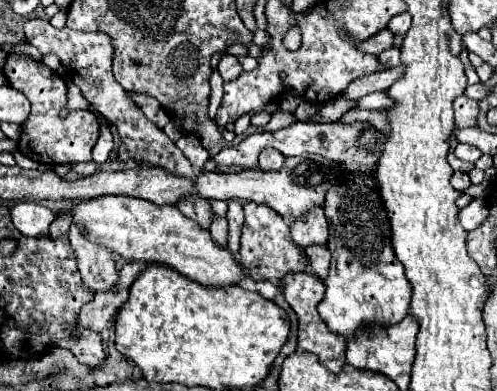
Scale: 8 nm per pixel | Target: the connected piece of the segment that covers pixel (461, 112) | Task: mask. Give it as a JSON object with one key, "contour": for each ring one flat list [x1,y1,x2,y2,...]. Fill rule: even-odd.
{"contour":[[465,95,455,99,455,127,475,127,477,125,477,113,479,113,479,103,475,99,469,99]]}

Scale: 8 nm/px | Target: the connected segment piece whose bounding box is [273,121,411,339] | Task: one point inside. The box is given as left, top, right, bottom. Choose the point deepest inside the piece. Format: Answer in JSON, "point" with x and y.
{"point":[367,284]}

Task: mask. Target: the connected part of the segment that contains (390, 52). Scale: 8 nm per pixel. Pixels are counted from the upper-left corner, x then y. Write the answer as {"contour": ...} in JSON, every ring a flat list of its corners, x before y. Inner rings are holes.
{"contour":[[391,47,391,49,387,49,387,51,383,51,383,53,379,55,379,61,381,61,387,69,397,67,397,65,401,65,401,51,399,51,397,47]]}

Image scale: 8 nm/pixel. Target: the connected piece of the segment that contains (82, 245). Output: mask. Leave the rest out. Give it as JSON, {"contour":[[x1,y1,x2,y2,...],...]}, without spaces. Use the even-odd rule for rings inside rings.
{"contour":[[71,227,69,241,75,251,77,267,85,289,89,289,91,293,113,289,117,285,119,275,117,275,111,251,87,241,87,237,83,237,77,227]]}

